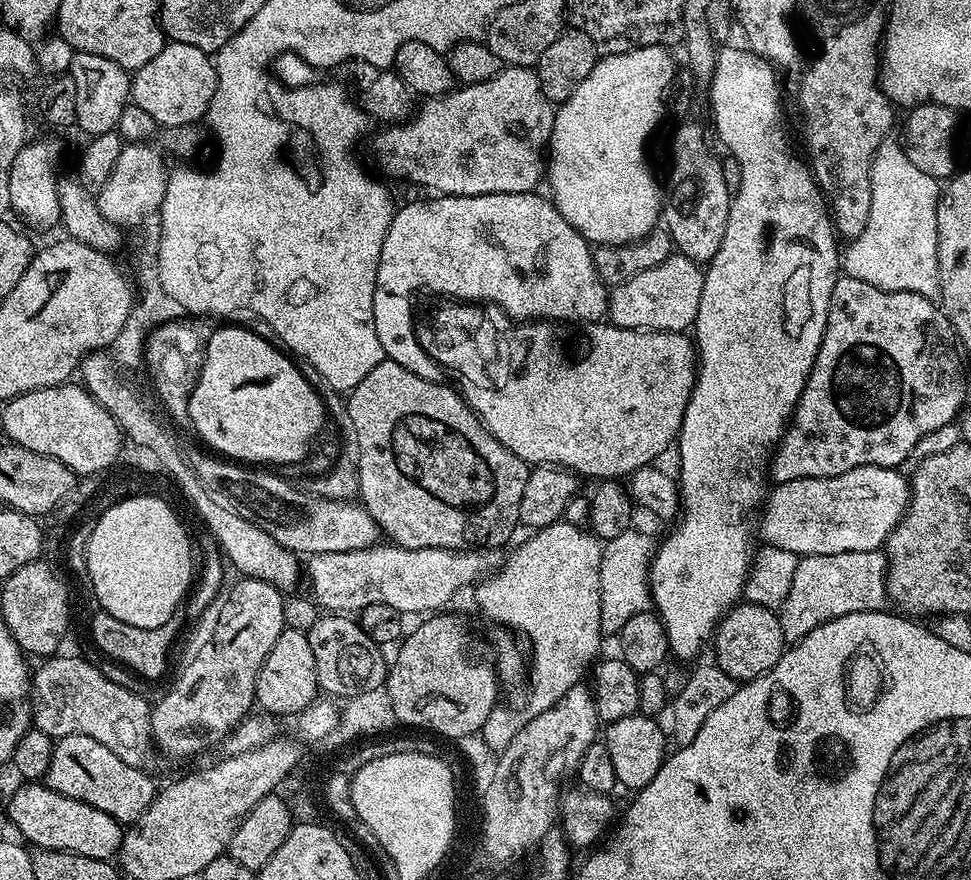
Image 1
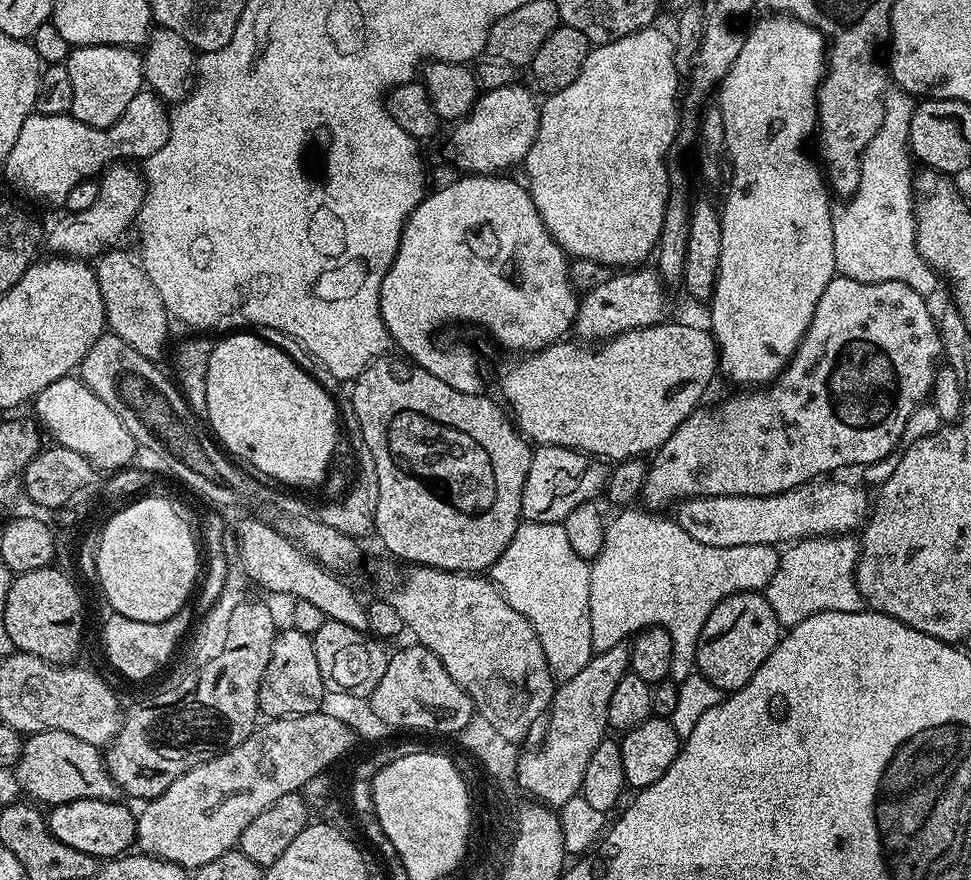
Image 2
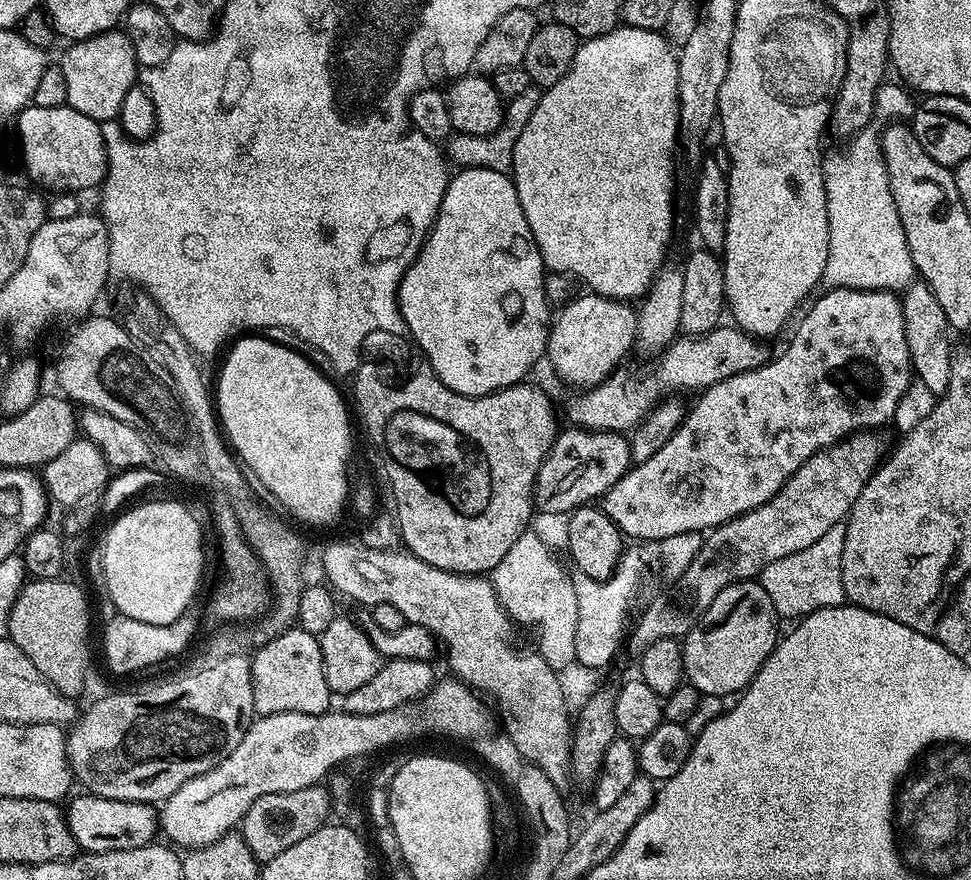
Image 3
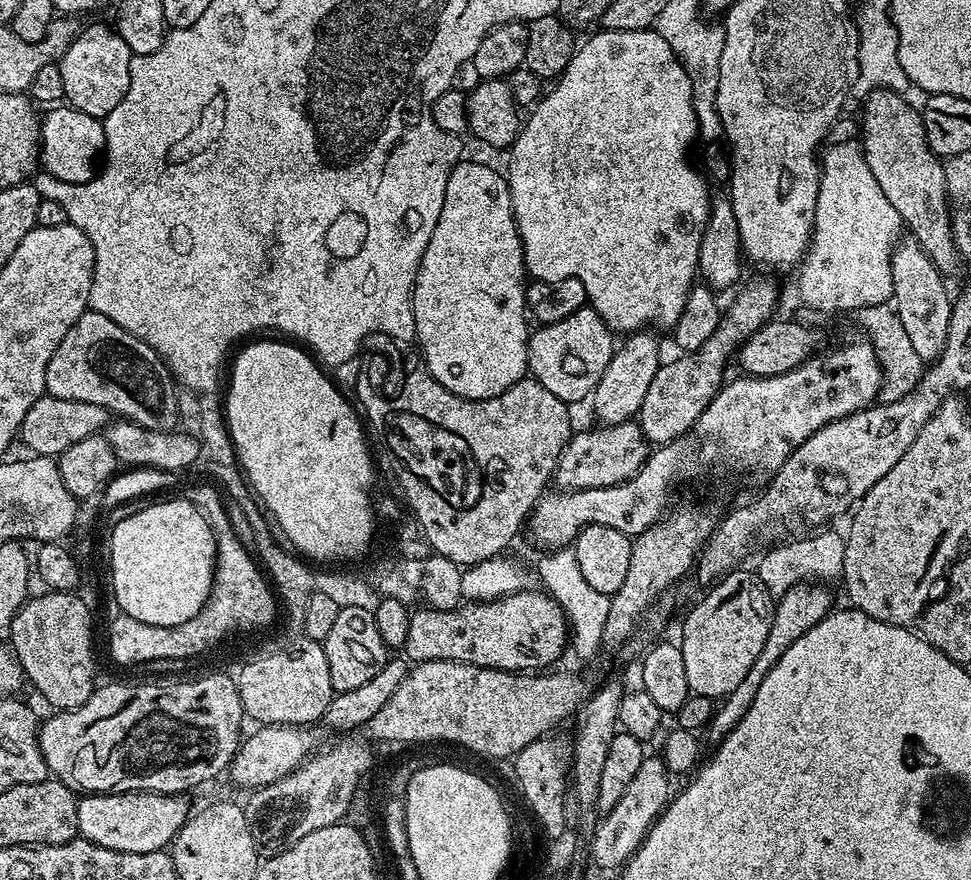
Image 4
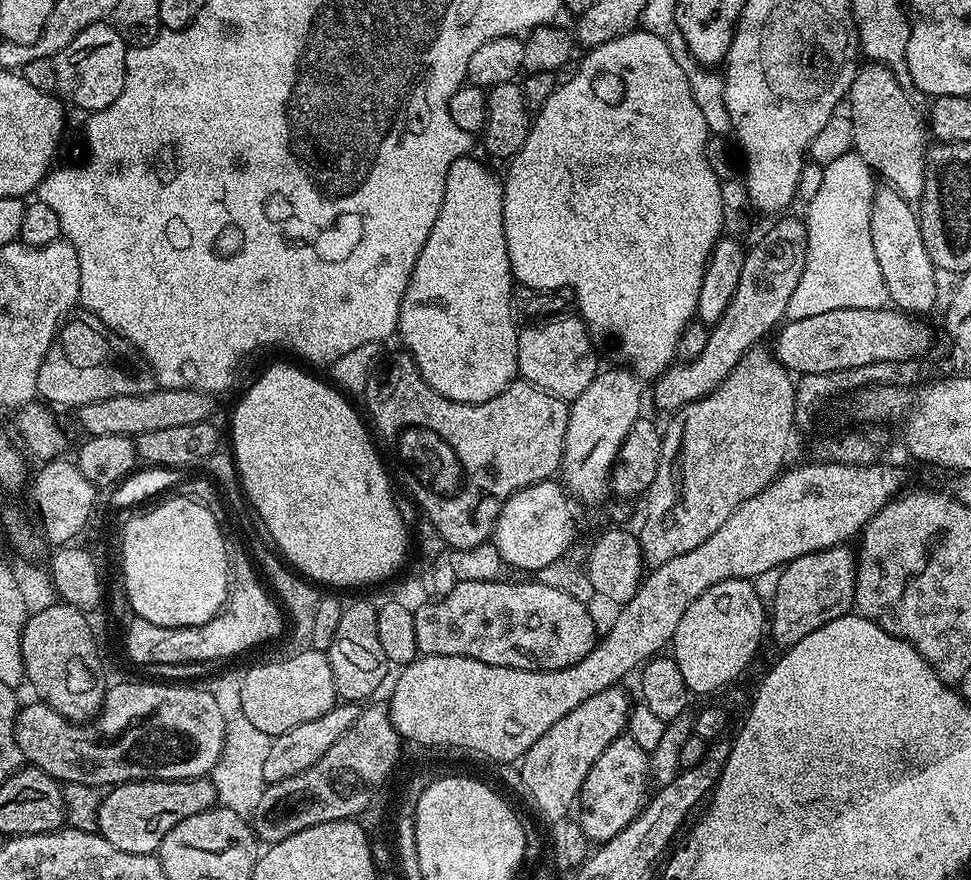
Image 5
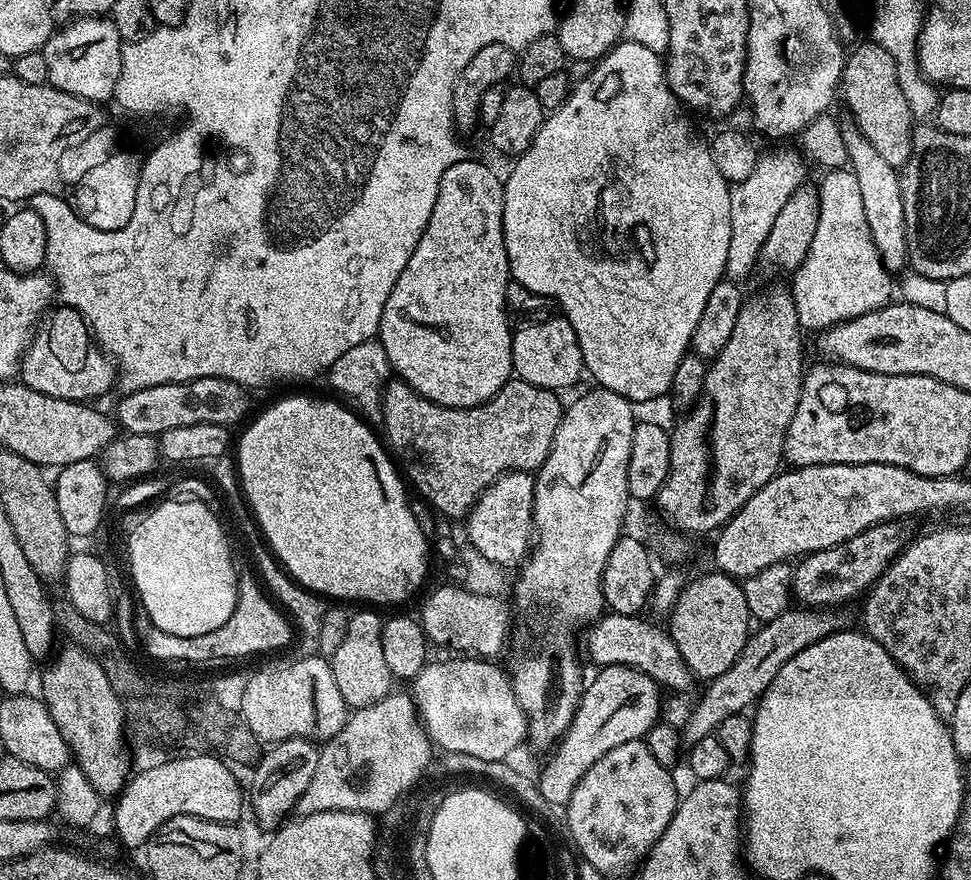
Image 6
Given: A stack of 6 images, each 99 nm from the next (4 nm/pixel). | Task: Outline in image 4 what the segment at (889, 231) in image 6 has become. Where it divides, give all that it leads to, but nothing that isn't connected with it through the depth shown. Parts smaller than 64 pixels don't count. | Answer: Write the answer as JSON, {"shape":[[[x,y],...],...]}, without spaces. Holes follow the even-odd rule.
{"shape":[[[904,239],[892,250],[890,274],[894,278],[894,290],[891,303],[906,329],[910,343],[918,353],[918,358],[925,362],[935,362],[946,346],[954,300],[951,295],[948,297],[948,288],[944,285],[945,277],[926,254],[926,250],[922,250],[917,240]]]}

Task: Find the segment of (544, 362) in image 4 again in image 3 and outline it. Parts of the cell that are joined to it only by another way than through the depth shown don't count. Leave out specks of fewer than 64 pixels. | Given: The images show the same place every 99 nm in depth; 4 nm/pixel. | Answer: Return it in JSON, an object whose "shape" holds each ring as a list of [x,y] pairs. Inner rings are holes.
{"shape":[[[593,292],[580,294],[559,309],[560,314],[553,319],[549,327],[546,358],[553,370],[566,382],[587,390],[596,387],[609,378],[621,365],[620,360],[635,345],[637,330],[637,311],[635,307],[622,300],[612,300],[608,296],[599,296]]]}

